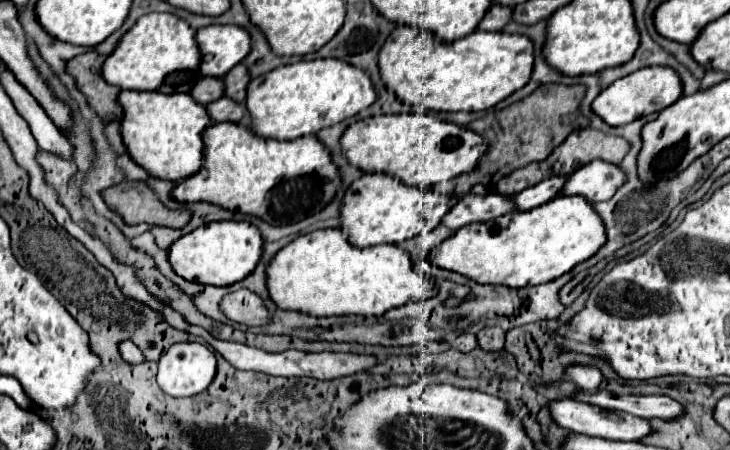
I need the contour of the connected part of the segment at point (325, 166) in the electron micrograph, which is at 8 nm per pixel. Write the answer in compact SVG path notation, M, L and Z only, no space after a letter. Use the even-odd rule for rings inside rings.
M214 123L204 131L204 167L172 191L176 201L210 201L230 211L256 215L272 225L320 213L338 193L342 175L332 153L314 135L294 141L264 139L242 123Z

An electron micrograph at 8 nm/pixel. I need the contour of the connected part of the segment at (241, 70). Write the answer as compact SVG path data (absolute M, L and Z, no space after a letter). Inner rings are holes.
M240 63L236 69L232 69L232 71L224 77L224 83L226 83L226 97L238 99L238 103L244 103L244 99L246 99L246 89L248 89L248 83L250 83L246 65Z

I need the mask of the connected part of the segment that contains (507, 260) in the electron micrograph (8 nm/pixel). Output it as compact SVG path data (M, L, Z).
M560 195L530 211L516 211L514 215L492 219L492 223L472 223L462 227L436 247L430 261L478 283L526 287L558 279L578 263L594 257L604 243L604 221L596 215L592 203L578 195Z

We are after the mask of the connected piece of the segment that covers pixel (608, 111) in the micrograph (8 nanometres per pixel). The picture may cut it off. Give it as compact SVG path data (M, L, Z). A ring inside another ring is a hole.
M644 67L638 69L618 81L614 81L612 85L608 85L592 103L592 109L596 115L600 115L606 123L610 123L612 127L630 123L642 115L650 115L650 113L658 113L666 107L670 107L672 103L676 103L682 97L684 85L682 79L676 71L672 71L670 67Z

